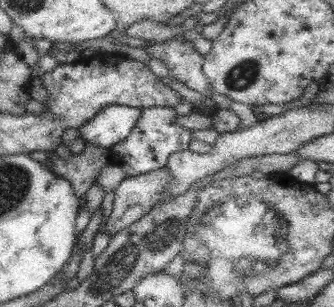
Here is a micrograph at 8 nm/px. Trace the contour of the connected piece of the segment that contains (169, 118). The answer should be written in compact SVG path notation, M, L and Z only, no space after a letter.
M173 107L143 108L136 128L129 133L129 136L125 137L125 140L109 148L111 152L109 165L118 166L125 172L127 178L165 168L168 158L173 152L189 149L193 141L191 130L183 129L174 122L175 115L177 113Z

